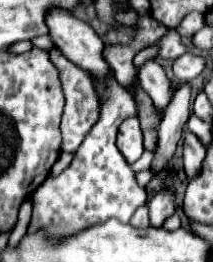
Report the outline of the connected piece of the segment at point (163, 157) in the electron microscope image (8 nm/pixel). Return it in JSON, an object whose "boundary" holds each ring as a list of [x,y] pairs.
{"boundary":[[[185,83],[185,85],[177,87],[173,101],[169,103],[169,107],[163,113],[163,121],[159,125],[157,155],[151,165],[153,171],[159,171],[163,167],[163,163],[173,157],[189,115],[191,115],[191,83]]]}

